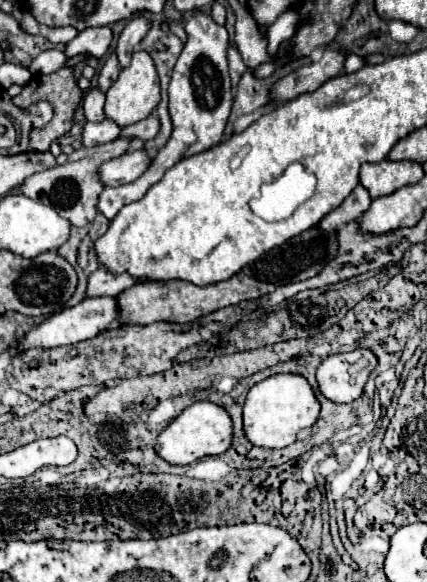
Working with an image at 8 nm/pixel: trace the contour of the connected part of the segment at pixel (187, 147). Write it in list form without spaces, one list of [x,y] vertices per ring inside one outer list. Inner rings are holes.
[[[192,16],[186,22],[186,34],[188,42],[184,44],[184,50],[174,66],[172,80],[168,86],[168,96],[170,96],[170,118],[174,124],[172,136],[164,148],[158,150],[156,158],[152,160],[152,166],[136,180],[130,184],[122,186],[106,186],[98,198],[98,212],[104,214],[108,220],[112,220],[118,210],[130,202],[140,200],[150,186],[154,186],[164,172],[180,162],[182,158],[200,154],[208,150],[210,146],[218,144],[228,116],[232,108],[232,88],[230,88],[230,76],[228,76],[228,62],[226,62],[226,48],[228,48],[228,32],[224,26],[218,26],[212,18],[208,18],[208,26],[202,26],[196,16]]]

